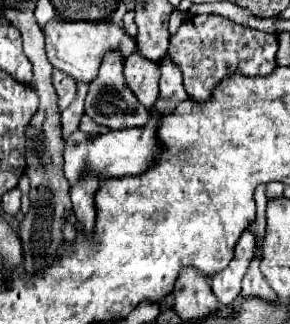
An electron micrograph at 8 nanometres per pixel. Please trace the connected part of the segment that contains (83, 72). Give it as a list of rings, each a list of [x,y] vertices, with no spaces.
[[[54,16],[44,26],[42,32],[46,38],[48,62],[54,68],[72,74],[76,78],[76,82],[92,82],[92,78],[96,78],[106,50],[112,50],[112,48],[120,50],[124,54],[124,58],[128,58],[136,50],[134,38],[130,38],[124,32],[124,28],[114,22],[84,22],[84,20],[74,22],[74,20],[64,20],[60,16]]]

